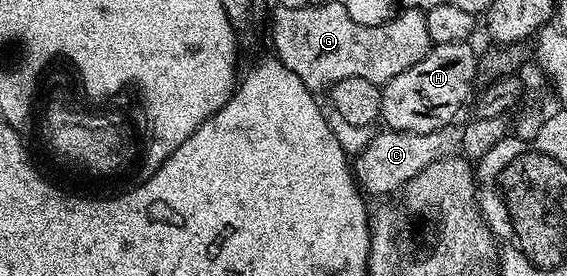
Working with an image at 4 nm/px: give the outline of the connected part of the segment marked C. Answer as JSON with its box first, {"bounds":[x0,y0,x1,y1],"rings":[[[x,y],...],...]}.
{"bounds":[353,118,494,195],"rings":[[[473,118],[468,125],[451,123],[430,133],[406,133],[387,129],[375,132],[366,149],[353,158],[353,175],[357,186],[367,195],[386,195],[403,188],[417,173],[434,161],[465,157],[479,161],[493,148],[494,141],[488,139],[490,121],[486,118]]]}

